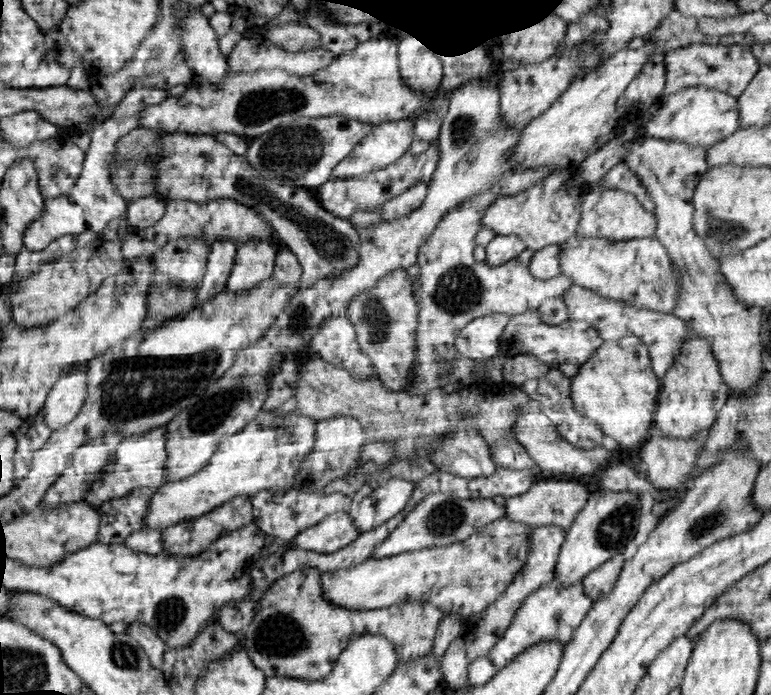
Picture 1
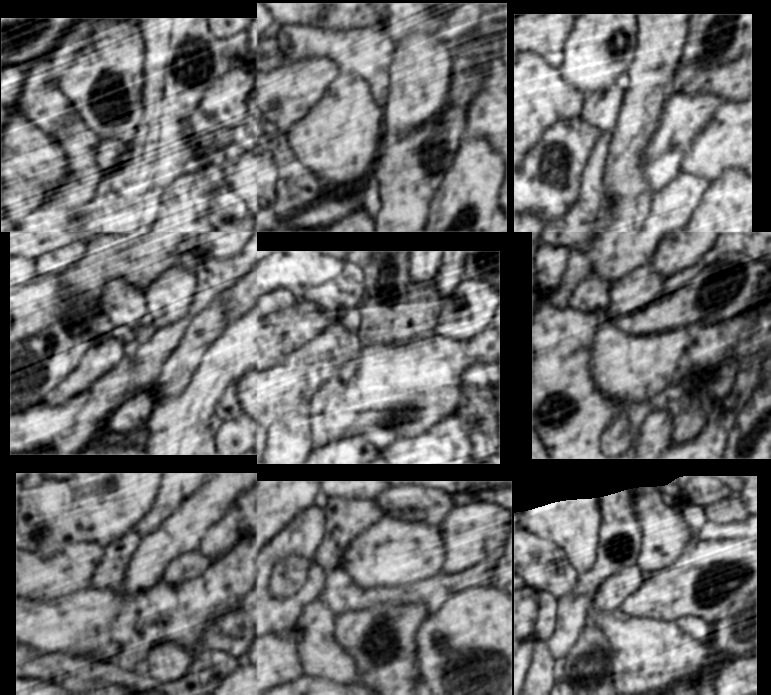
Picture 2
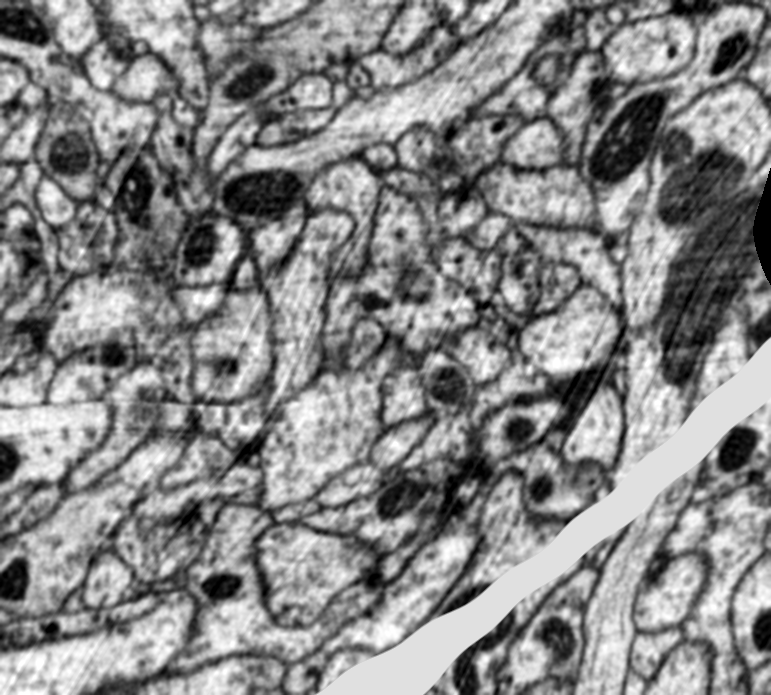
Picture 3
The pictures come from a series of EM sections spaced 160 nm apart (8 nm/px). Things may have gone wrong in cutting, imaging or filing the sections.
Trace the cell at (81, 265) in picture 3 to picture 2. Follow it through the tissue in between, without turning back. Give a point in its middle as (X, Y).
(341, 295)

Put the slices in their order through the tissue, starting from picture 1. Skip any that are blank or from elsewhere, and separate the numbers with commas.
1, 2, 3

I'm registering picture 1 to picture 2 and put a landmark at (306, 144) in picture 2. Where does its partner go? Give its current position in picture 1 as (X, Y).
(581, 396)

